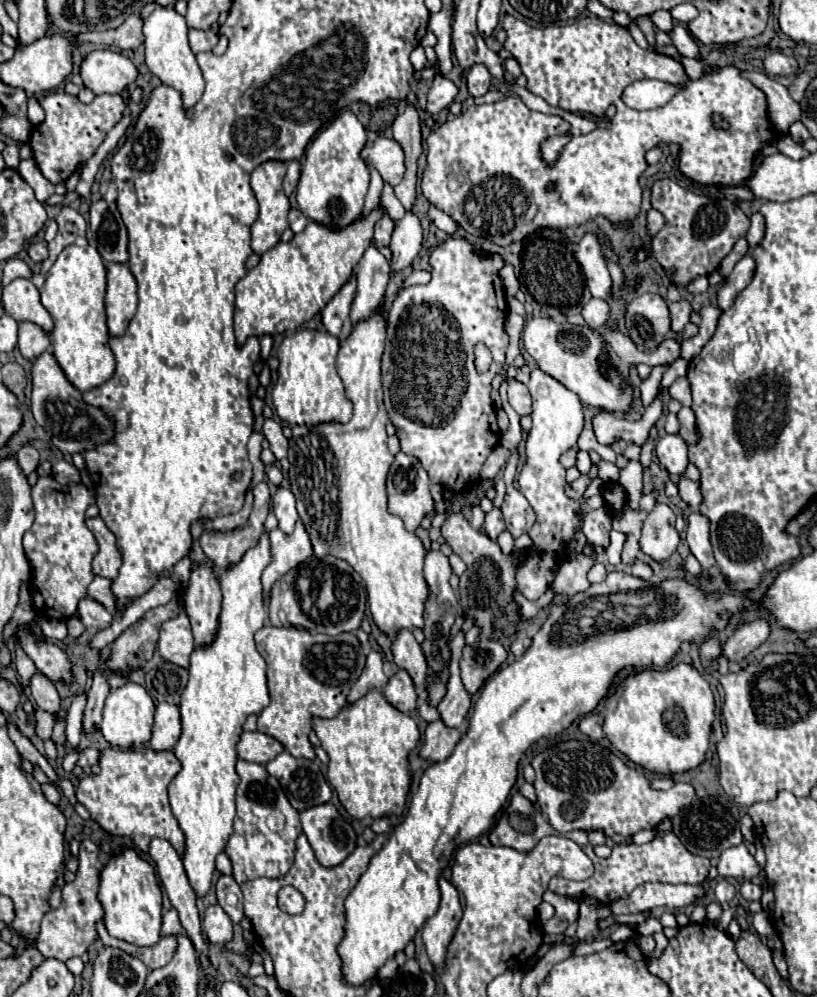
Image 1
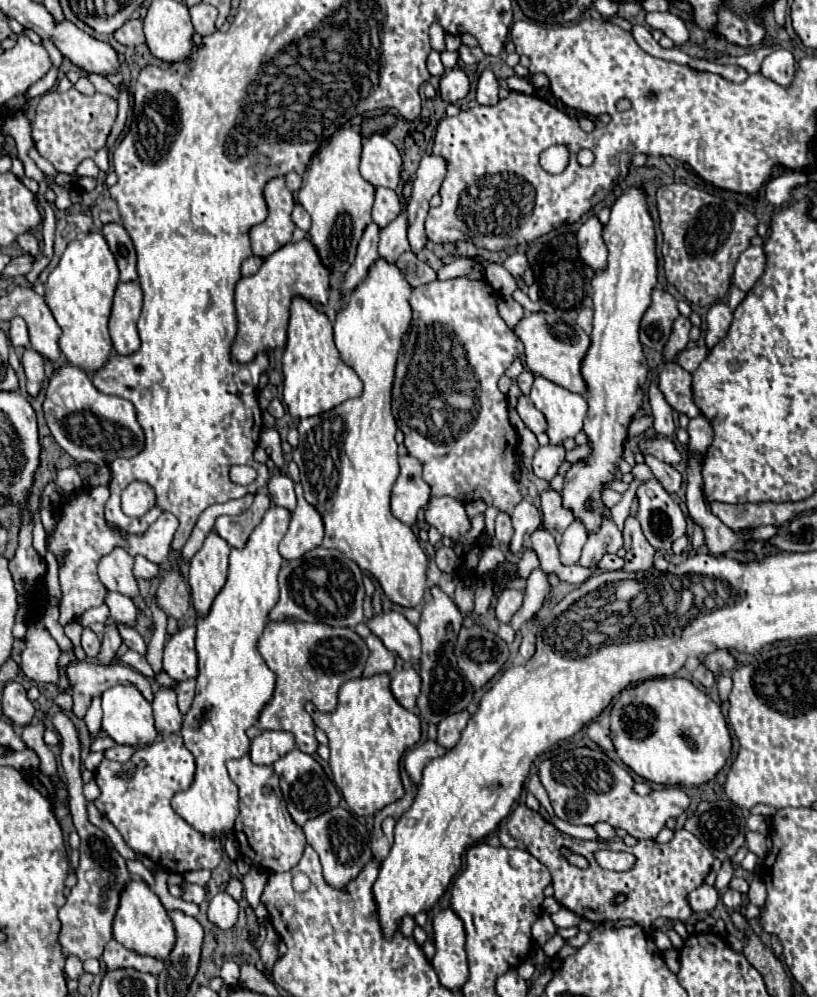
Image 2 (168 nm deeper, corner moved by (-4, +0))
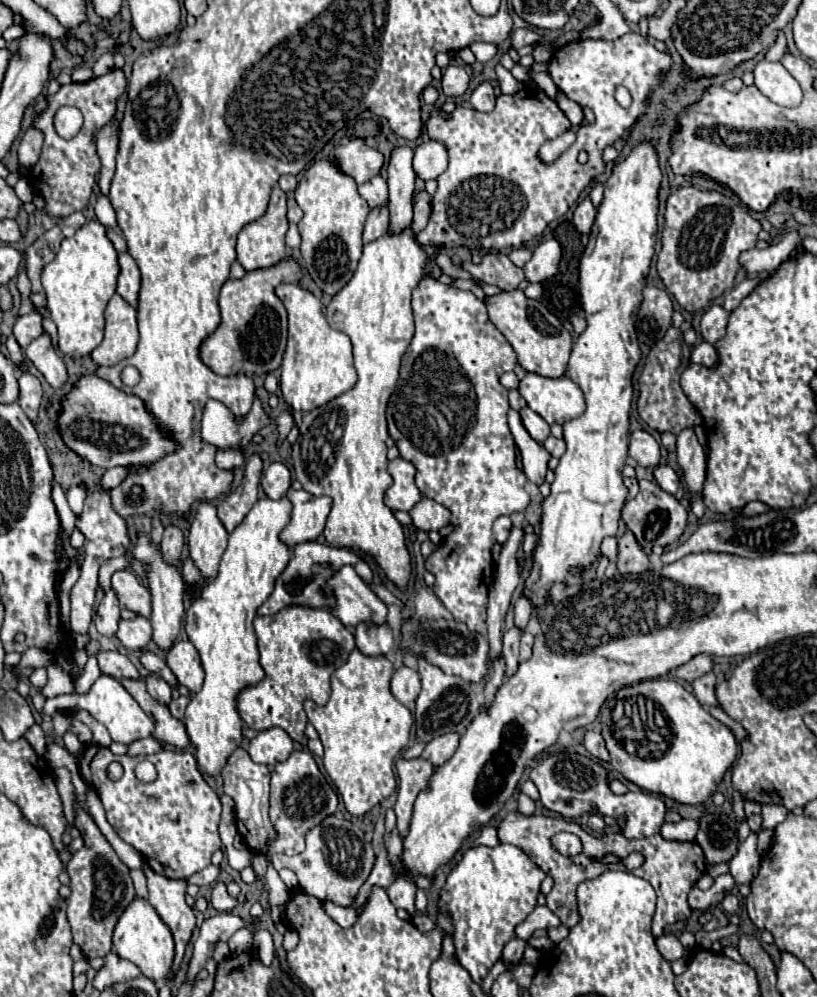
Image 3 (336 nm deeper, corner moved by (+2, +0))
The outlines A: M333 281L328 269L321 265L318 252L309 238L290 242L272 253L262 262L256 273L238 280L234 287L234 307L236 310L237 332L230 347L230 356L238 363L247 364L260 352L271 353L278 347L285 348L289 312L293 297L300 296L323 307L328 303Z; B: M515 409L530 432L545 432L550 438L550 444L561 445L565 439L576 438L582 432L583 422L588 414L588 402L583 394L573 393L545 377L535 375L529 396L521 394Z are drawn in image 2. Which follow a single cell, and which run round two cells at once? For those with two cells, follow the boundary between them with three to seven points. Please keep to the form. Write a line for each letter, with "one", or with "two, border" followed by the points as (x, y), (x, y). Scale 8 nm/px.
A: one
B: two, border (529, 396), (530, 402), (544, 417), (546, 422), (545, 431)

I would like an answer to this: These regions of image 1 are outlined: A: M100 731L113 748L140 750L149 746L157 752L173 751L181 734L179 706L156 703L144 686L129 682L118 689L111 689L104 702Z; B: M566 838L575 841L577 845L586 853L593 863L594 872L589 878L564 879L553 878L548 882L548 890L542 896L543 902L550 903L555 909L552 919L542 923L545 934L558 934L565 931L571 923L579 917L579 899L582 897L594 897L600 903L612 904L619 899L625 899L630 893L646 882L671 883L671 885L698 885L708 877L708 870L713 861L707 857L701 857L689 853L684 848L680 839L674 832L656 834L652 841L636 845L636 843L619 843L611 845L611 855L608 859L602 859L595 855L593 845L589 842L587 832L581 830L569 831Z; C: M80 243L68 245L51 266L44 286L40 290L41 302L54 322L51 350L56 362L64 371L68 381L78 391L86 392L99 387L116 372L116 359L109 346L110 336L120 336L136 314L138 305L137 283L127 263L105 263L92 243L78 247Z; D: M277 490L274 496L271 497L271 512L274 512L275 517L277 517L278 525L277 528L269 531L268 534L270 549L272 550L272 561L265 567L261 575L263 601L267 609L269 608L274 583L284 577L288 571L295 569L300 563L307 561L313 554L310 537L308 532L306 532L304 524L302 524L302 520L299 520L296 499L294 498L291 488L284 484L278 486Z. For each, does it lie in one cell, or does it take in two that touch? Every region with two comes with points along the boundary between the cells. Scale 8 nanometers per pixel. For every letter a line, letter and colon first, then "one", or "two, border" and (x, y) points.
A: two, border (156, 703), (148, 741), (149, 745)
B: two, border (548, 890), (558, 894), (573, 896), (578, 900)
C: two, border (106, 263), (104, 265), (106, 272), (104, 311), (106, 326), (110, 335)
D: two, border (298, 519), (291, 533), (285, 533), (276, 528)

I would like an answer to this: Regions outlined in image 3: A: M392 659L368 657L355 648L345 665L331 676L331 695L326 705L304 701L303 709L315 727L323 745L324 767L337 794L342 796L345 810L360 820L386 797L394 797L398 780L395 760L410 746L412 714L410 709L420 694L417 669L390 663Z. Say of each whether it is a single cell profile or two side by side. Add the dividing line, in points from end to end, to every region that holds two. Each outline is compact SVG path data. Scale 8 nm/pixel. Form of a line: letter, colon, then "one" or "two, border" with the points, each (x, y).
A: two, border (396, 665), (390, 678), (390, 691), (397, 700), (409, 707)

